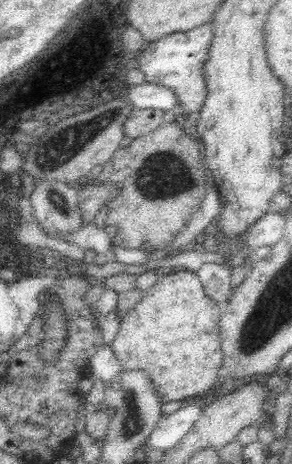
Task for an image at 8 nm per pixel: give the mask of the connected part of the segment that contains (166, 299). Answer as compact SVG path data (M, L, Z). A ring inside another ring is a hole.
M181 270L160 275L121 321L111 343L112 350L125 371L145 371L162 404L168 401L186 402L194 397L207 398L220 382L217 371L223 361L219 331L222 313L219 303L205 295L196 272Z

